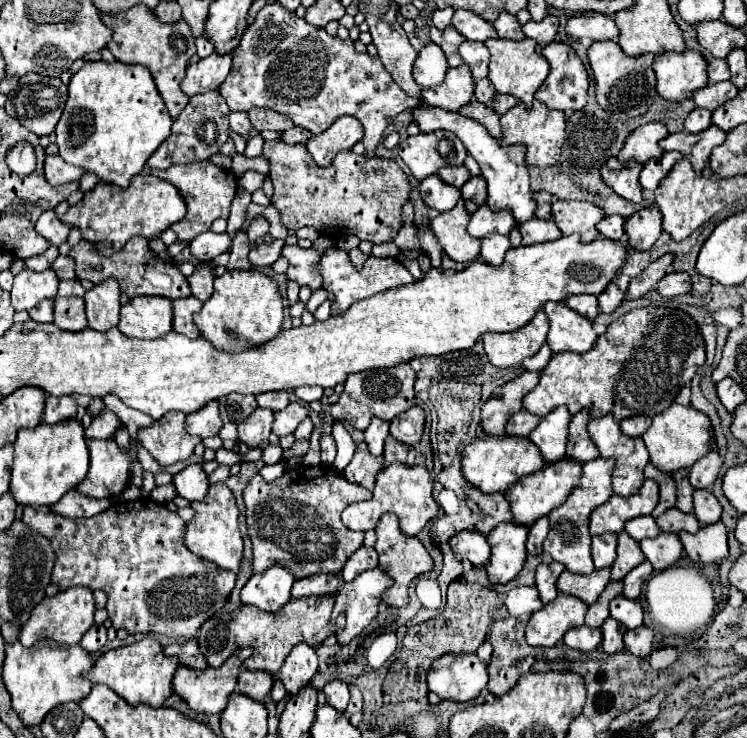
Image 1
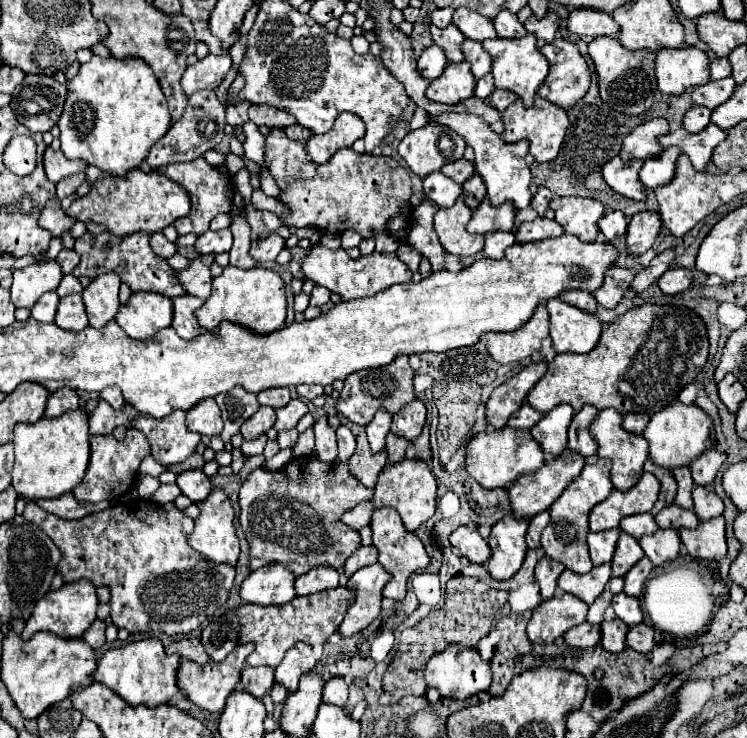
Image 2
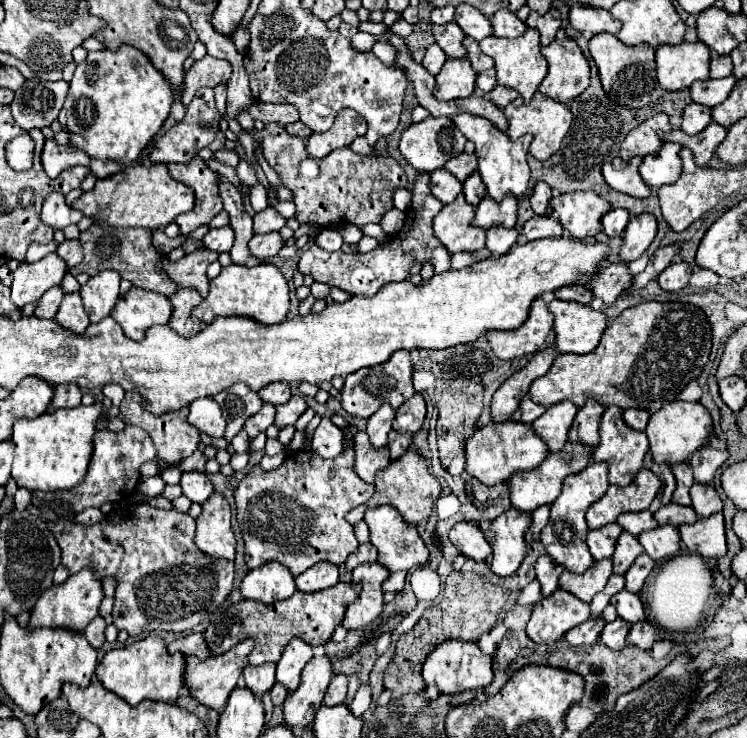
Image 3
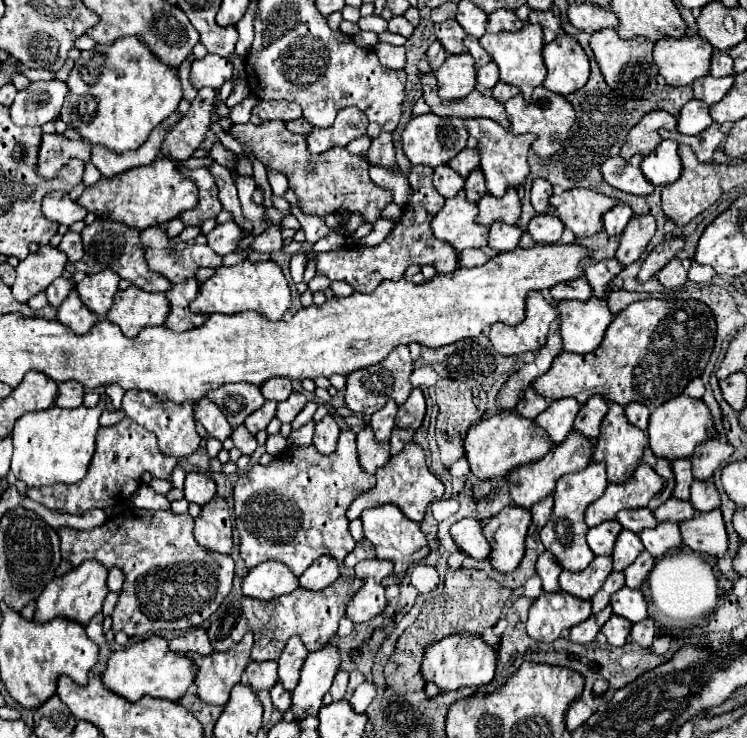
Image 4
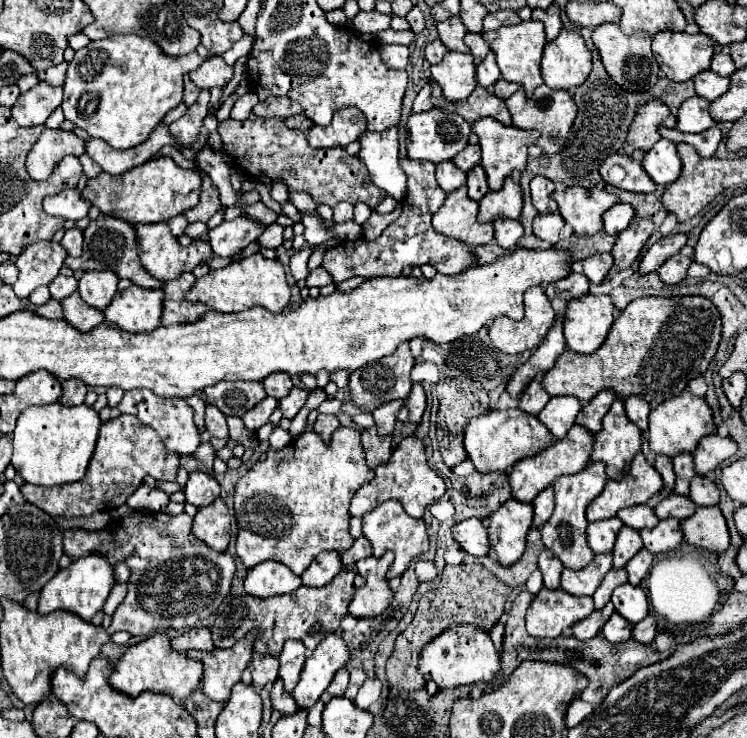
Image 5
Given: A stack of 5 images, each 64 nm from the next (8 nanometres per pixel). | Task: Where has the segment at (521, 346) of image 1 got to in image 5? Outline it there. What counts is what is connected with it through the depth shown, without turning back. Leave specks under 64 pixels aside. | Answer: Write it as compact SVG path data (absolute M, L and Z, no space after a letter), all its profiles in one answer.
M532 286L526 292L526 316L520 322L500 316L490 326L490 340L504 354L520 354L536 348L548 328L554 324L556 314L542 286Z

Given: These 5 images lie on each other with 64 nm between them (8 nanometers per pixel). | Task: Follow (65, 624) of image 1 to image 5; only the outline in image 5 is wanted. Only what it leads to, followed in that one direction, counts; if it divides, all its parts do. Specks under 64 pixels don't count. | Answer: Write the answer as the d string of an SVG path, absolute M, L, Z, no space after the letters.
M96 554L82 556L74 560L68 568L62 568L56 572L56 576L42 588L40 592L40 602L38 602L38 612L40 614L50 614L54 610L68 610L78 614L84 620L92 620L92 616L102 610L112 586L116 584L114 576L114 566L104 558Z

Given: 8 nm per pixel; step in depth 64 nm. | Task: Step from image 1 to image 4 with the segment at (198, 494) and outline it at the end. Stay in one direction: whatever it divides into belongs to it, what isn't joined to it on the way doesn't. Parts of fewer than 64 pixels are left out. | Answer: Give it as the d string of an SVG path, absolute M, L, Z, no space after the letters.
M188 472L184 482L184 498L198 506L208 504L216 496L216 484L202 472Z

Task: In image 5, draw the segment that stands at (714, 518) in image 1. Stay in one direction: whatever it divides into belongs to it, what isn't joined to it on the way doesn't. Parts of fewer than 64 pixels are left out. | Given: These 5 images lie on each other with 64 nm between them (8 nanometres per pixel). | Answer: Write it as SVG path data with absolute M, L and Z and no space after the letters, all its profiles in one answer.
M694 476L690 484L690 498L698 506L716 506L718 504L718 486L706 476Z

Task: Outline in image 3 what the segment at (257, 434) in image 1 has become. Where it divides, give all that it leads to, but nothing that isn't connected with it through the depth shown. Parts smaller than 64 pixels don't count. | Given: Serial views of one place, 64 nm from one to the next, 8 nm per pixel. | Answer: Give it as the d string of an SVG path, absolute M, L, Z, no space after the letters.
M266 402L258 414L250 416L246 420L246 424L244 424L244 430L248 432L248 436L250 438L256 438L258 432L266 432L266 428L274 422L274 412L276 412L276 408Z

